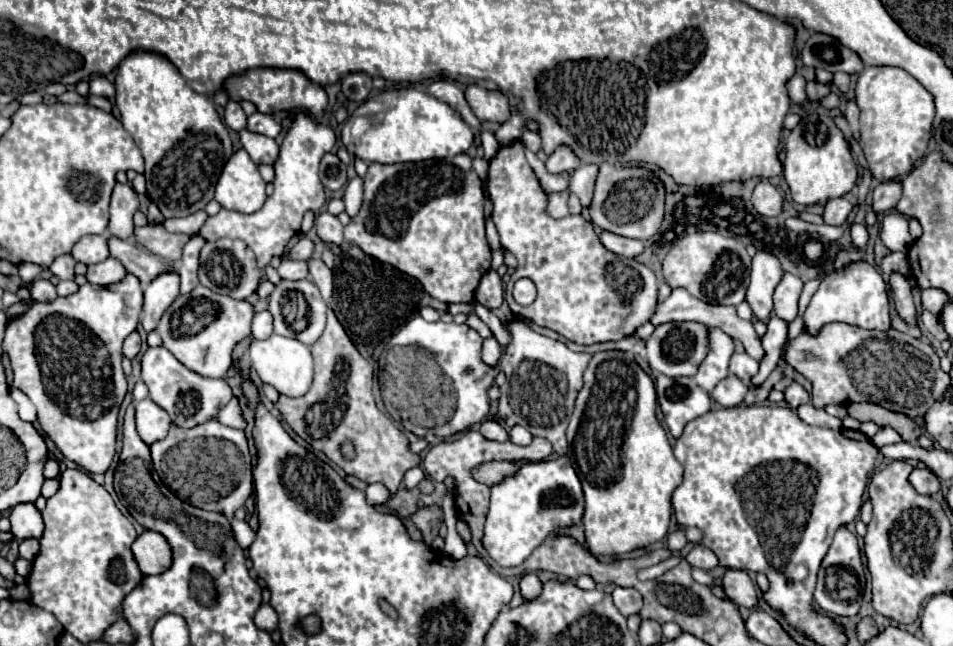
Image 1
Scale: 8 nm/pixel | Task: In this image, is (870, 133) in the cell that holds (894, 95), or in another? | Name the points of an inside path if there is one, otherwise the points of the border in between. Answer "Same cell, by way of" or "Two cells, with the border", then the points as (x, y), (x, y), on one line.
Same cell, by way of (881, 117)

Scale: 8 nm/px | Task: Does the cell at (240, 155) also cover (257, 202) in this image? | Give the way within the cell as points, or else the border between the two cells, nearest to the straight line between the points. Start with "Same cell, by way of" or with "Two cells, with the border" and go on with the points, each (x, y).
Same cell, by way of (250, 190)

